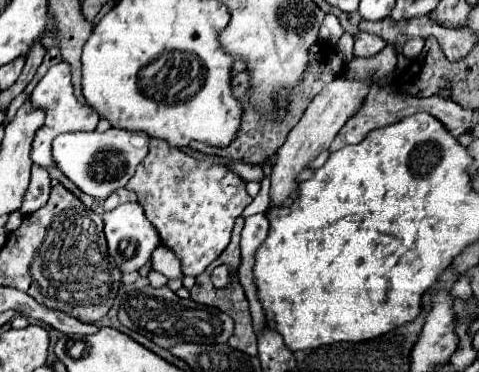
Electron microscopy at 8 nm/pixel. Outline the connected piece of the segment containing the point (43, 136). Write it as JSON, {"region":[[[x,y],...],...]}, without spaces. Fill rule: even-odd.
{"region":[[[65,61],[53,65],[31,93],[31,105],[35,109],[45,111],[45,121],[37,129],[35,139],[31,143],[31,159],[39,167],[53,167],[49,153],[51,153],[51,139],[55,139],[55,135],[69,133],[69,131],[93,131],[99,123],[99,115],[91,107],[85,107],[83,103],[79,103],[75,99],[73,83],[71,83],[71,67],[67,67],[67,65],[69,63],[65,63]]]}

